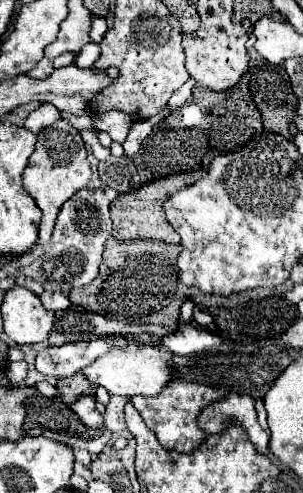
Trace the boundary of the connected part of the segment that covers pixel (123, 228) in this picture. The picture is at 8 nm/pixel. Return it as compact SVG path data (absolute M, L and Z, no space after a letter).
M183 172L173 174L165 178L157 178L153 182L145 182L137 190L131 190L127 194L119 194L111 202L111 220L113 220L113 238L115 240L161 240L169 244L179 244L177 232L169 226L165 214L163 214L163 202L175 194L177 190L183 190L189 184L195 184L203 174L199 172Z

